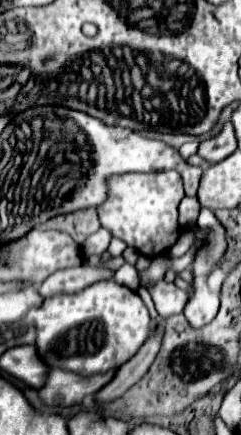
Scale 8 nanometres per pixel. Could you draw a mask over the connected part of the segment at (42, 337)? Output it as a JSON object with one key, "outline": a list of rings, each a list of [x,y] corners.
{"outline":[[[99,281],[75,295],[61,293],[61,295],[53,295],[45,299],[39,319],[37,319],[37,349],[39,349],[41,359],[49,367],[69,369],[79,375],[105,373],[109,369],[121,367],[125,361],[129,361],[139,351],[139,347],[145,343],[151,331],[149,325],[151,325],[149,311],[135,291],[115,281]]]}

